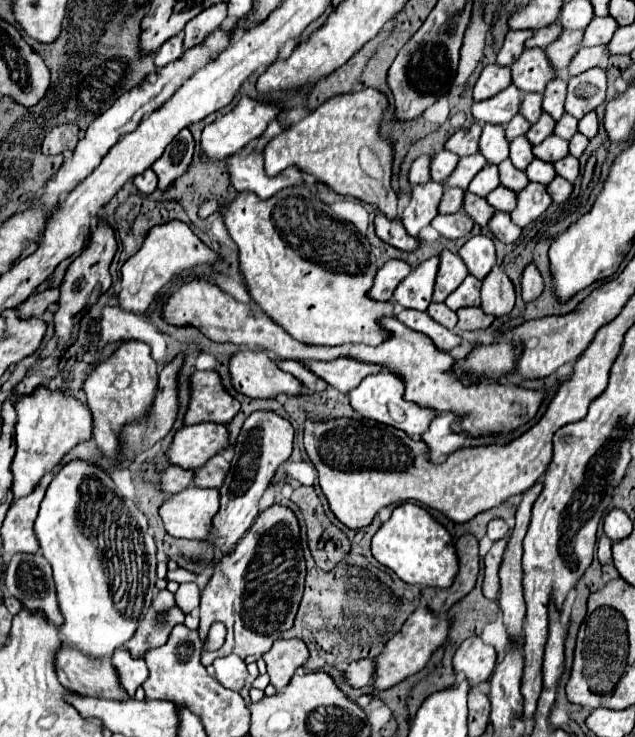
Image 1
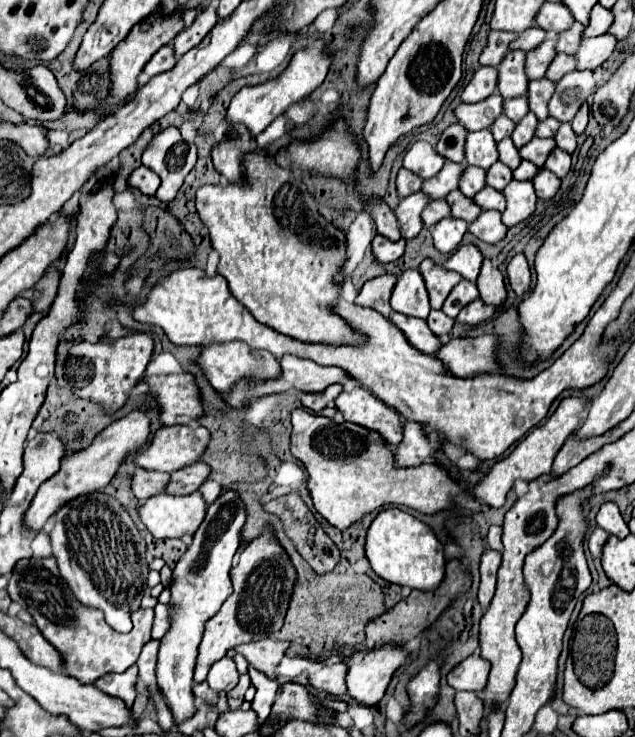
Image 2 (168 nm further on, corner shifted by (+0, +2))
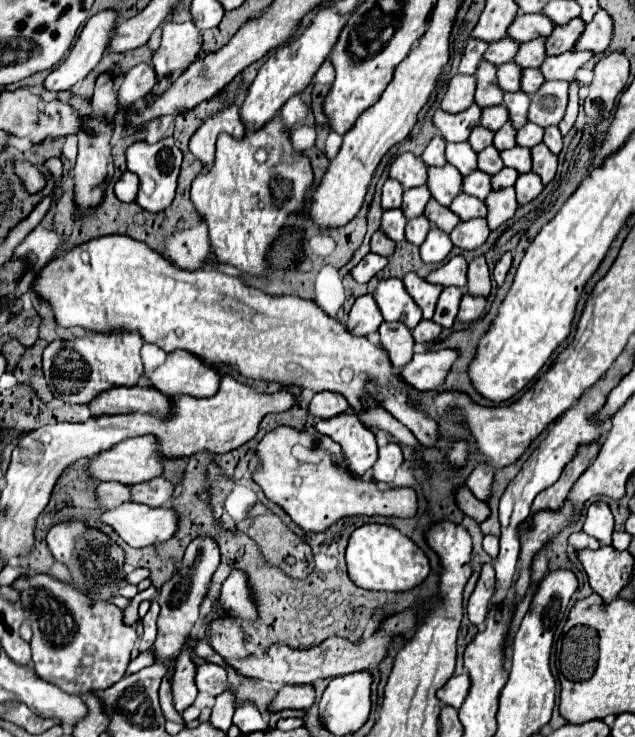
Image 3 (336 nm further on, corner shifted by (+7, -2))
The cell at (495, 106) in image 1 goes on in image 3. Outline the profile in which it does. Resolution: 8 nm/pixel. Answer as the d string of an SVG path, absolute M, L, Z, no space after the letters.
M472 104L468 110L458 112L458 114L448 114L444 110L436 110L432 122L440 130L440 134L446 142L466 142L470 130L474 126L478 126L478 122L480 122L480 112L482 110L476 104Z

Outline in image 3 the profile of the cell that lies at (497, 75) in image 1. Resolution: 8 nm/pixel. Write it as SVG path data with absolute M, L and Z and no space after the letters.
M456 74L448 82L446 94L440 100L440 108L444 112L450 112L450 114L456 114L460 110L466 110L470 104L474 104L474 90L476 90L474 76Z

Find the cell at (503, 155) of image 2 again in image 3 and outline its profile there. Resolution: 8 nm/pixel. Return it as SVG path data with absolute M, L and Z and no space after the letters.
M494 146L484 148L482 152L478 152L478 170L486 172L490 176L498 174L504 168L502 160L500 160L500 152Z

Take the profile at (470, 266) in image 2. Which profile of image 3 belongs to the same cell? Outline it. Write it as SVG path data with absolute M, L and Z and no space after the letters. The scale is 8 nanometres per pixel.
M454 256L450 262L436 268L434 272L430 272L426 276L426 280L432 284L440 284L440 286L464 288L466 286L466 270L468 270L468 262L462 256Z

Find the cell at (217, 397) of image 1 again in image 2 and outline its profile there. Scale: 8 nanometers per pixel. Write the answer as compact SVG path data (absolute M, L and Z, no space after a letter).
M191 372L169 376L147 376L145 380L151 392L157 396L163 426L189 424L205 414L201 390L195 384L195 376Z

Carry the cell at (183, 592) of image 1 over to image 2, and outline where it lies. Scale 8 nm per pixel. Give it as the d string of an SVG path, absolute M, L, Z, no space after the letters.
M167 604L155 606L155 626L153 626L153 638L163 638L163 632L167 632L167 622L171 612L167 612Z

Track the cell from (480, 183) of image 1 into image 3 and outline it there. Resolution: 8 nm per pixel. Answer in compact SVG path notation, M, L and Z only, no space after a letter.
M450 164L442 168L428 168L428 182L426 182L430 196L440 202L442 206L450 206L456 194L460 194L462 186L462 176L452 168Z

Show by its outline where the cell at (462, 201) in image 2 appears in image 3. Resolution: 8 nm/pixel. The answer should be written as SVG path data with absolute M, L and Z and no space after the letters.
M428 200L426 210L424 210L424 216L426 216L434 226L438 226L440 230L444 230L444 232L448 232L448 234L450 234L450 232L454 230L454 226L460 222L450 208L440 206L436 200Z

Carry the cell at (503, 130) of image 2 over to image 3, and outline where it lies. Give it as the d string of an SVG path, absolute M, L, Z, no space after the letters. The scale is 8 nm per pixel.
M476 126L472 132L470 132L470 138L468 142L472 144L472 150L474 152L480 152L484 150L488 144L492 144L492 132L488 128L482 128L482 126Z

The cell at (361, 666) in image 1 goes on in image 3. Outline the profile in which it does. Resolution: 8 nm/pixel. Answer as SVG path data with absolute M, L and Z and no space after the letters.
M282 686L276 698L270 702L270 712L290 710L304 710L314 702L314 688L312 686Z

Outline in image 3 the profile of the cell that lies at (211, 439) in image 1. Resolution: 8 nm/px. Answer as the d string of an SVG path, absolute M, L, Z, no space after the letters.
M140 436L140 438L124 440L118 446L94 456L86 466L86 474L96 482L120 482L120 484L128 484L128 486L142 482L138 478L152 480L162 474L162 456L158 454L156 446L158 444L156 444L154 436Z

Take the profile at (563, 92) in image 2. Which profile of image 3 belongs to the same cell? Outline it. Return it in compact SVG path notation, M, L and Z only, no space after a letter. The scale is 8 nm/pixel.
M544 82L540 90L530 96L532 104L528 108L528 120L546 128L558 124L566 112L568 104L568 82Z

